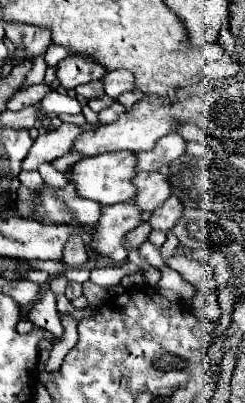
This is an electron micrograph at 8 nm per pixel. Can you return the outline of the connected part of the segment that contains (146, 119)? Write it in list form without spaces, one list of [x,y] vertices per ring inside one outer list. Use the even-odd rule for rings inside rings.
[[[148,96],[148,100],[136,102],[132,110],[120,114],[112,124],[100,124],[96,130],[88,130],[82,136],[78,136],[70,152],[78,152],[82,156],[98,156],[98,154],[116,152],[116,150],[142,152],[142,150],[154,148],[158,138],[166,136],[168,132],[174,132],[176,122],[196,124],[210,134],[210,98],[188,98],[178,104],[172,104],[170,100]]]

